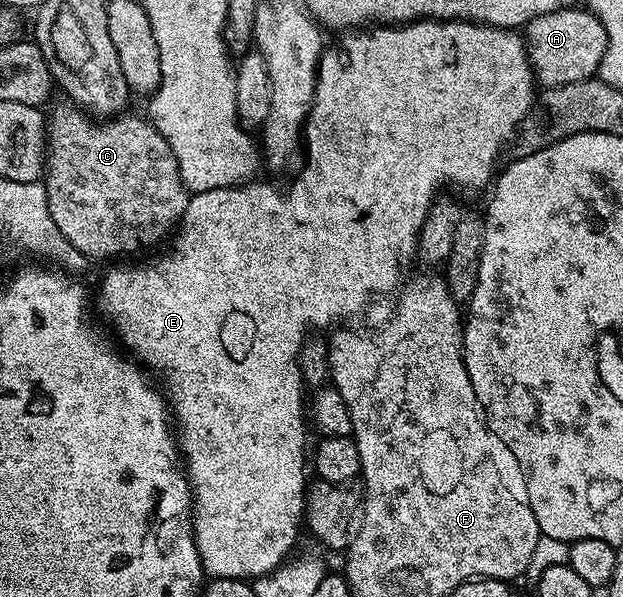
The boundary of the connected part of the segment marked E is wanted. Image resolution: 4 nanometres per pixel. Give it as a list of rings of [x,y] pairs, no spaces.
[[[416,19],[402,25],[351,29],[340,35],[343,36],[336,43],[328,42],[324,46],[323,55],[319,58],[315,92],[301,136],[305,151],[307,147],[308,163],[288,185],[287,191],[279,192],[273,184],[260,181],[238,187],[209,187],[206,191],[196,191],[188,198],[183,218],[177,224],[177,234],[170,240],[171,252],[168,255],[159,255],[148,263],[115,267],[105,272],[99,283],[99,307],[104,317],[123,334],[122,346],[128,352],[135,351],[131,353],[144,368],[163,374],[161,387],[173,412],[181,459],[185,464],[187,480],[193,488],[195,544],[203,561],[204,572],[216,579],[254,581],[271,574],[292,554],[291,546],[299,535],[299,527],[301,531],[305,519],[305,488],[309,483],[309,443],[307,447],[307,431],[303,428],[305,380],[299,352],[309,334],[307,326],[312,323],[315,326],[312,328],[323,329],[319,327],[327,327],[339,319],[351,319],[366,309],[374,291],[398,288],[399,259],[412,258],[416,254],[427,214],[440,194],[439,186],[452,183],[463,191],[483,187],[487,182],[488,186],[496,174],[495,162],[503,146],[506,143],[508,146],[514,140],[523,118],[530,115],[531,108],[537,103],[537,80],[531,66],[529,48],[518,30],[466,19]]]

